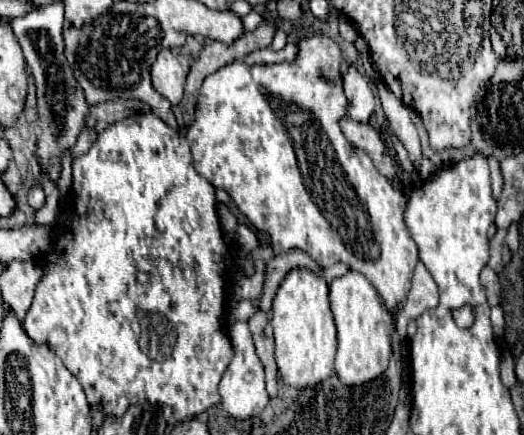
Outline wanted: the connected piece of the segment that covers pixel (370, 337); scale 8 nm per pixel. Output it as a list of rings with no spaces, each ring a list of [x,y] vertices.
[[[349,270],[329,284],[329,300],[337,326],[335,370],[339,380],[347,386],[355,386],[381,376],[391,360],[393,316],[387,312],[377,288],[361,272]]]

